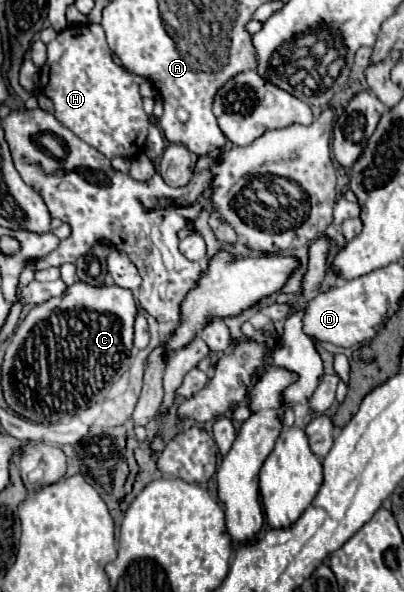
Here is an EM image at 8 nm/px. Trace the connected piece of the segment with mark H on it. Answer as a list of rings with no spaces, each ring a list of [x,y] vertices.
[[[100,24],[68,26],[58,32],[58,36],[48,44],[48,60],[40,70],[42,92],[54,102],[54,116],[72,130],[80,140],[100,150],[106,158],[128,158],[128,148],[132,154],[138,154],[148,136],[148,116],[142,108],[142,96],[138,92],[142,78],[116,66],[110,58],[110,48]]]

